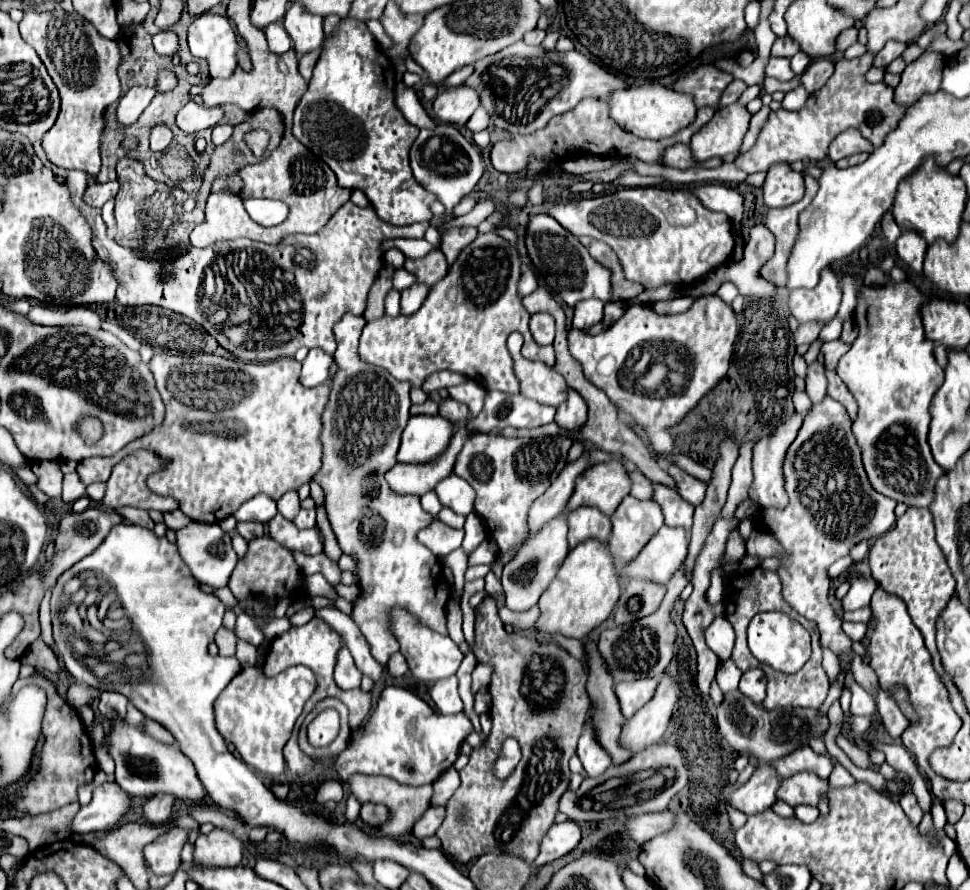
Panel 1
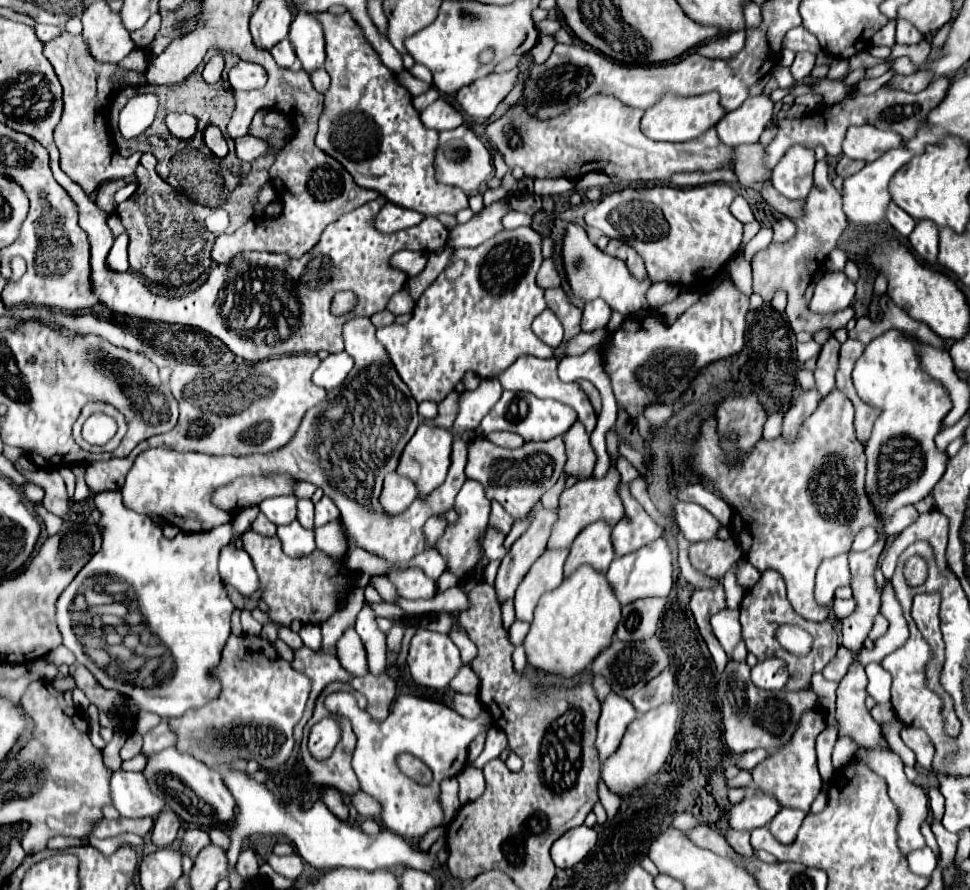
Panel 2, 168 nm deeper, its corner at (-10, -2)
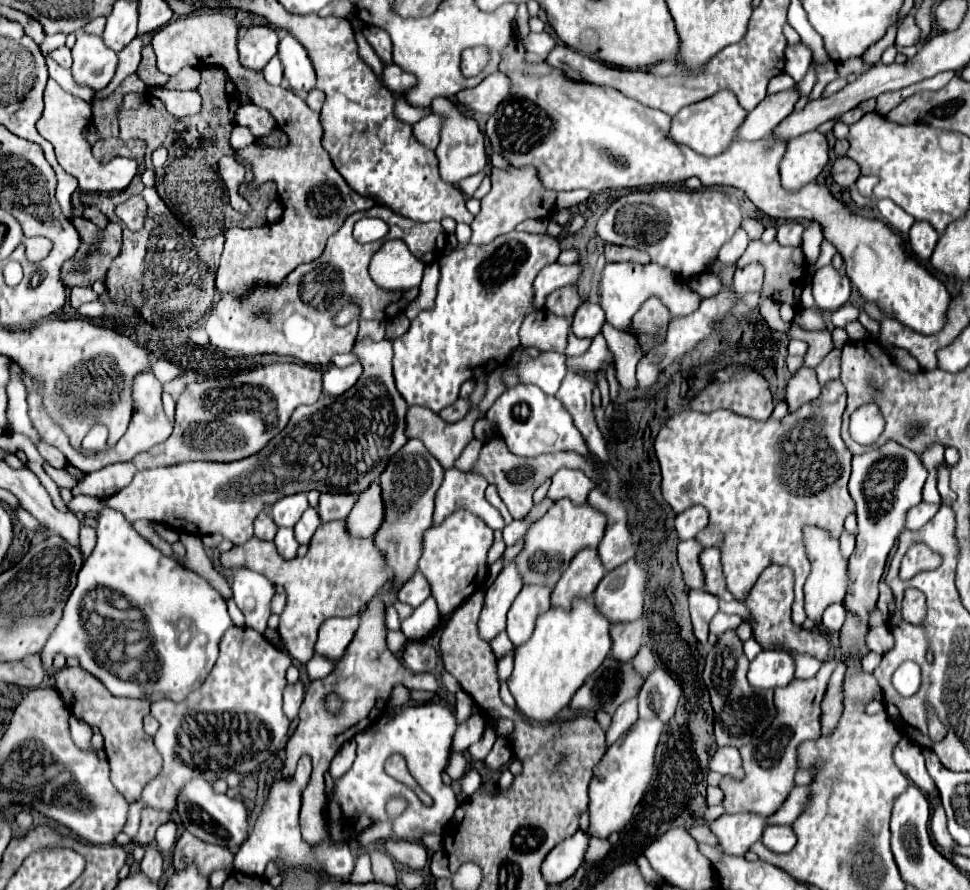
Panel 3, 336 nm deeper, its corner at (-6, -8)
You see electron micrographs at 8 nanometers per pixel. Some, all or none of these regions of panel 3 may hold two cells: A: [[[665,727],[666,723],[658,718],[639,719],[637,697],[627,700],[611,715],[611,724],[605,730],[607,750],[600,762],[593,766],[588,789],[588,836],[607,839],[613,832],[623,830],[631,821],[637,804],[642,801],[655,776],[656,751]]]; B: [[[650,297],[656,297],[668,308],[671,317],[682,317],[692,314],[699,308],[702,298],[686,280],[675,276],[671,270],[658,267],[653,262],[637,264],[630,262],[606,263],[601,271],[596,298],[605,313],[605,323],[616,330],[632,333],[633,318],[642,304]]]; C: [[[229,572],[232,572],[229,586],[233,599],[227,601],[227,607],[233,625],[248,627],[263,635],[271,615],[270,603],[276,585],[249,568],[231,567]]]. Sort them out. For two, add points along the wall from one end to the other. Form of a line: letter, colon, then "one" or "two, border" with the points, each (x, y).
A: two, border (638, 718), (619, 738), (607, 747)
B: one
C: two, border (233, 599), (232, 601), (244, 617), (245, 626)

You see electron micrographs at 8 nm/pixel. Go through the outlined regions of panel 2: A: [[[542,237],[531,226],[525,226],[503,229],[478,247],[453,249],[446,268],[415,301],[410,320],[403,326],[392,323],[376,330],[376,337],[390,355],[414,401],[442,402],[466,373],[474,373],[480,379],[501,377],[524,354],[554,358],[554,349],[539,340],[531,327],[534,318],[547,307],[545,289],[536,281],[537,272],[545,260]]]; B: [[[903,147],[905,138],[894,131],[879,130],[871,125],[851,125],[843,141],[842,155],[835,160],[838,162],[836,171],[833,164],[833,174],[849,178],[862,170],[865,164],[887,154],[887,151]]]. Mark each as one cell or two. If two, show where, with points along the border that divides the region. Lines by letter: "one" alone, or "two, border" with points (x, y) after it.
A: one
B: two, border (842, 155), (855, 159), (867, 162)

